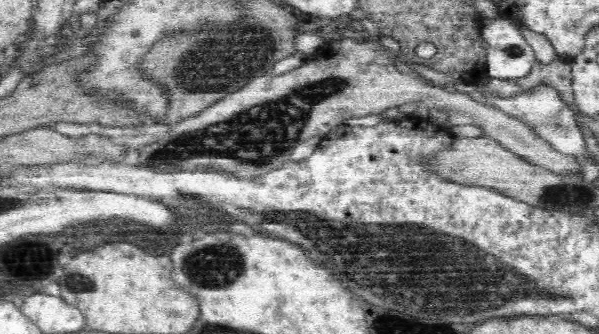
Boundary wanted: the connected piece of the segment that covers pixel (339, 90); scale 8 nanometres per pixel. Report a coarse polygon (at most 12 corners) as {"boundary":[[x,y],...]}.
{"boundary":[[363,36],[172,123],[139,164],[252,179],[348,118],[414,102],[556,173],[523,122]]}

